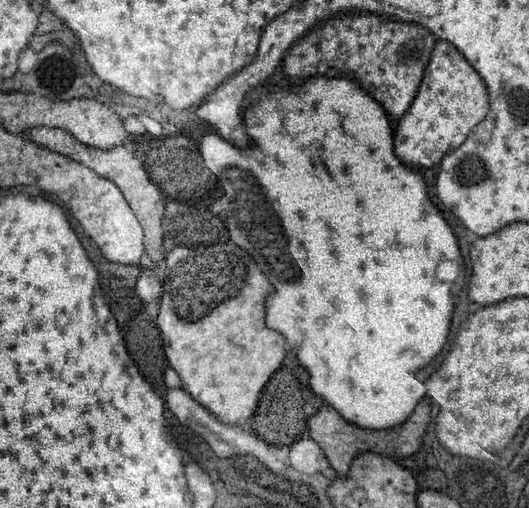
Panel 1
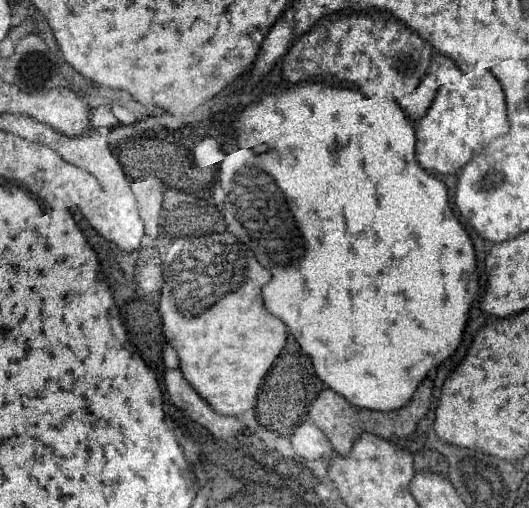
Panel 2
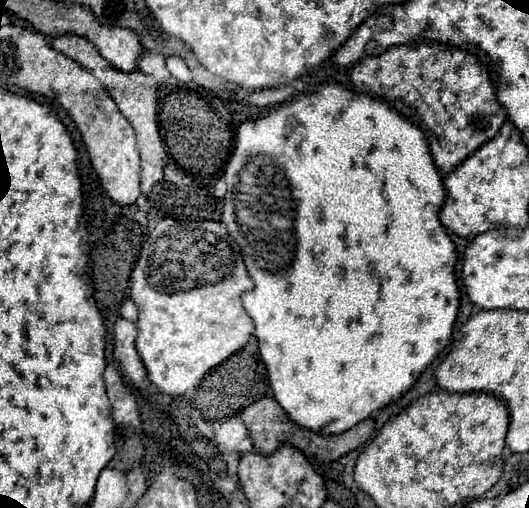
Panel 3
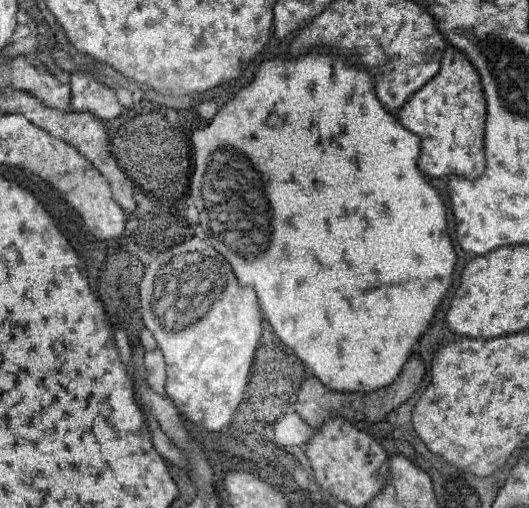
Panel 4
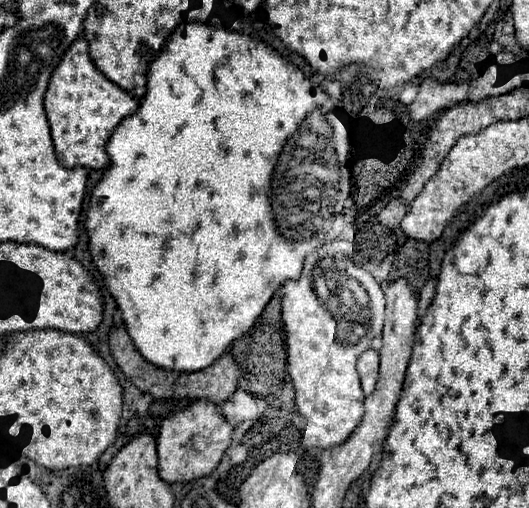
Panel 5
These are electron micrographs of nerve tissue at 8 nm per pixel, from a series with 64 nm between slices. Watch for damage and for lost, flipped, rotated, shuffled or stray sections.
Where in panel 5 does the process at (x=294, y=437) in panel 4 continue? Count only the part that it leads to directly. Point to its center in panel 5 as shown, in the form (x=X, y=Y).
(x=240, y=406)

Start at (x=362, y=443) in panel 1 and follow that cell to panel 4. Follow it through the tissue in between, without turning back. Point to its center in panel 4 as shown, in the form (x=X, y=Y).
(x=316, y=404)

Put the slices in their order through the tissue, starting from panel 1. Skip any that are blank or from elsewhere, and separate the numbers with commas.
1, 2, 3, 4, 5

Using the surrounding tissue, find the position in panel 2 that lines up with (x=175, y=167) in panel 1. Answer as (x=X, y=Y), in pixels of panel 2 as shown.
(x=154, y=162)

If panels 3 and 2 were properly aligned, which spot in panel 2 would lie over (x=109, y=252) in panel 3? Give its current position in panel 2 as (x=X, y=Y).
(x=132, y=297)

